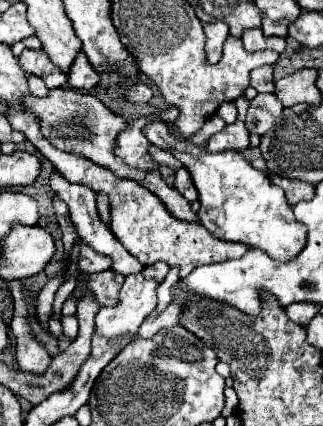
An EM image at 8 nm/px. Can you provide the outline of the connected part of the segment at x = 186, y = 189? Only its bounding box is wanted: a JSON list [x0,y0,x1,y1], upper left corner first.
[175,168,197,202]

